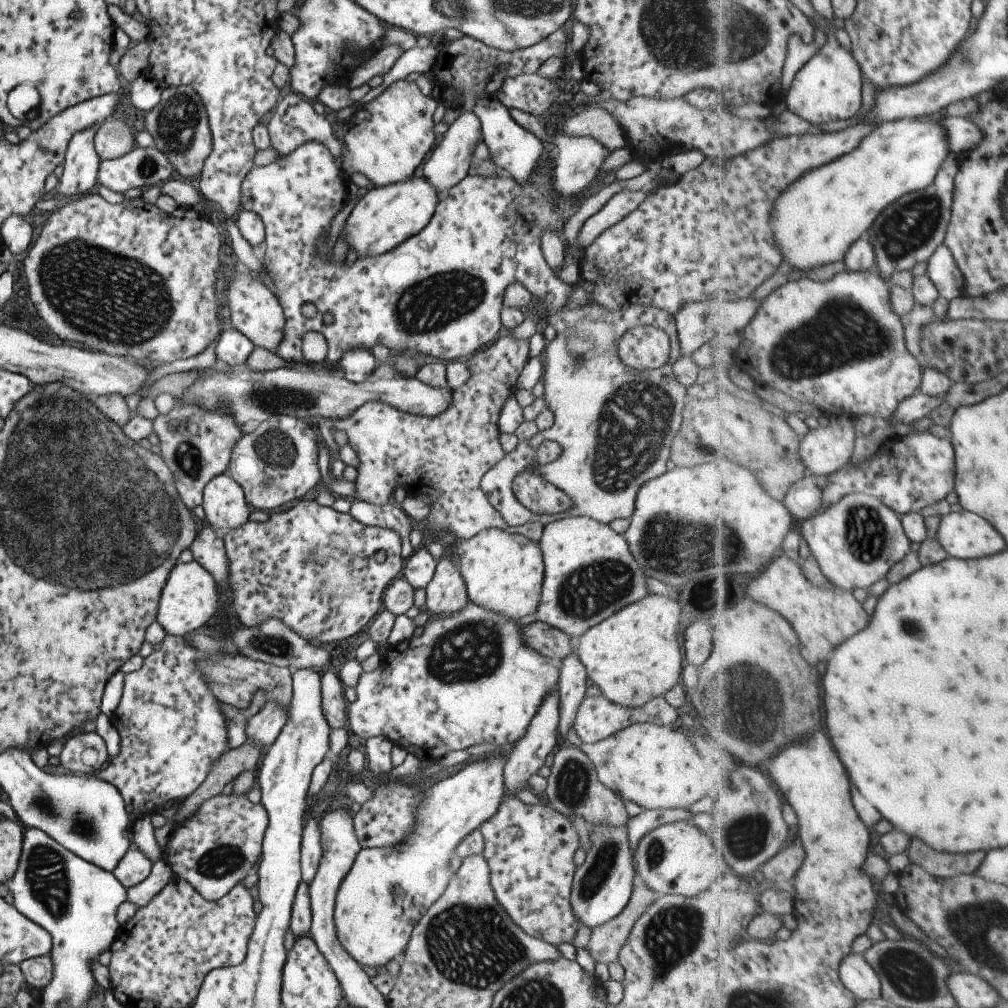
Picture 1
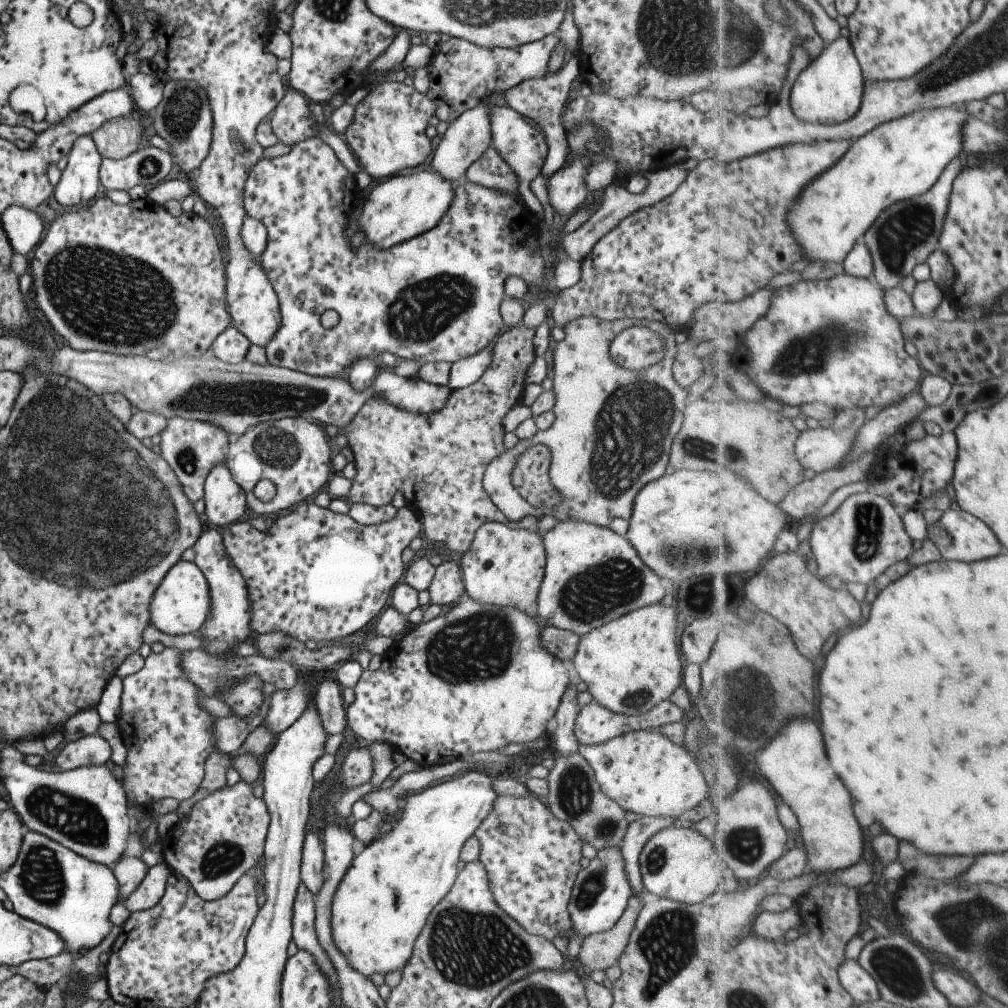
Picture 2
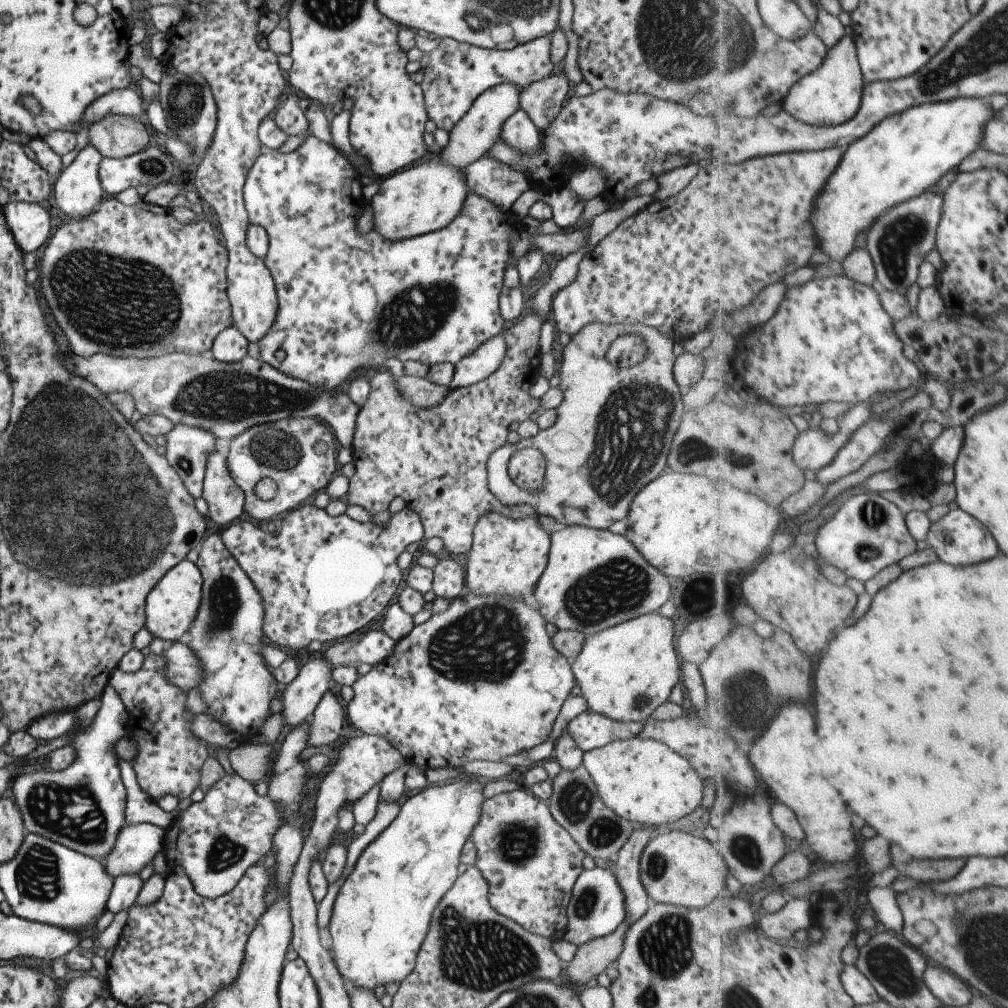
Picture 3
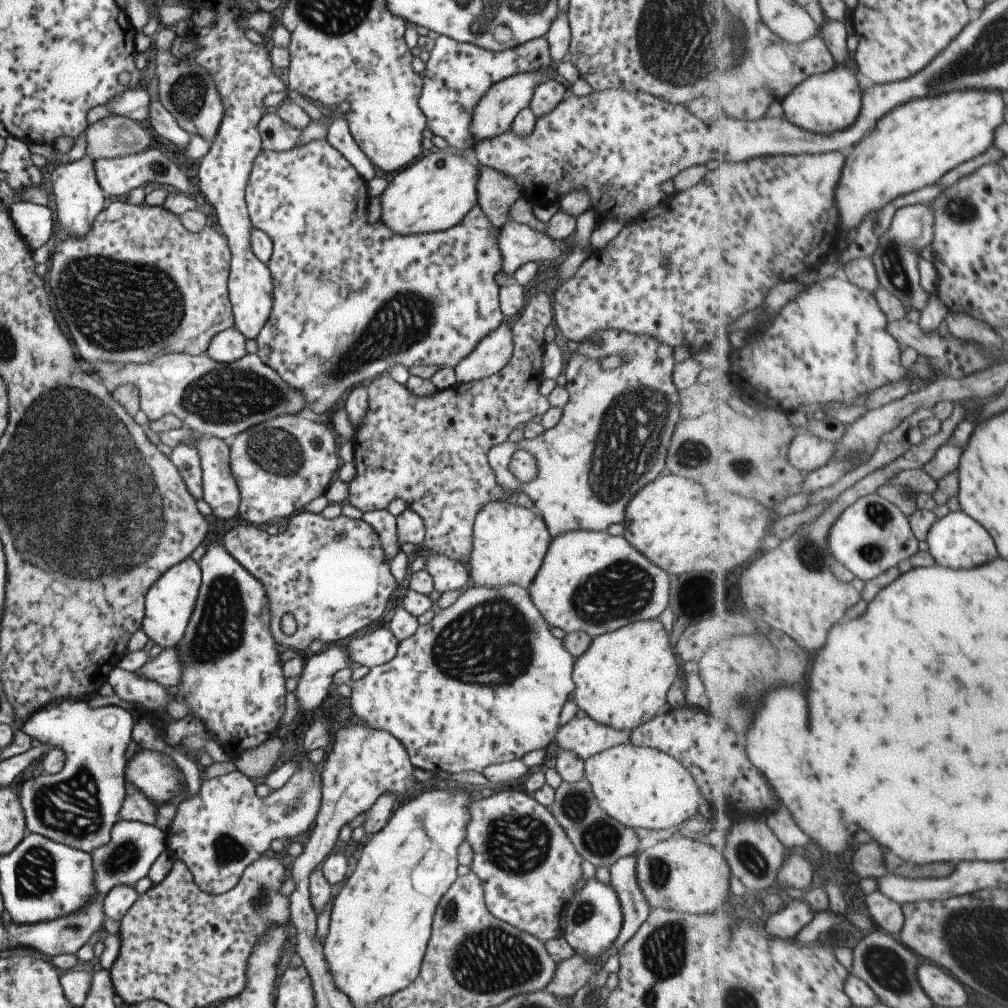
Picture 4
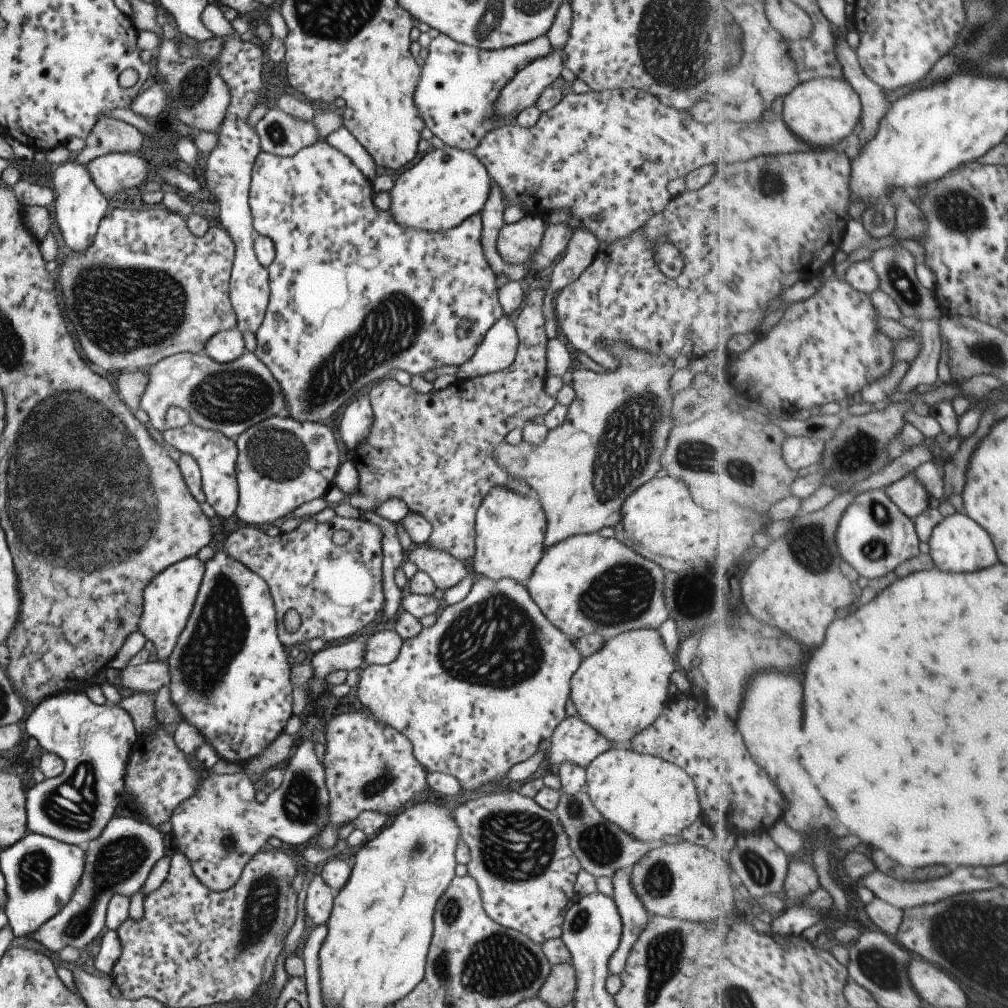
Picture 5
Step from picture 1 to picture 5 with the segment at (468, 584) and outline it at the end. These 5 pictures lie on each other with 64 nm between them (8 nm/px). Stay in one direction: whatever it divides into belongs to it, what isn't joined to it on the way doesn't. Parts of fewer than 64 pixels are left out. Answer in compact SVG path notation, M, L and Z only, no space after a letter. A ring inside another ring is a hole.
M494 486L475 511L474 531L472 569L485 579L513 579L523 584L531 576L544 550L546 516L532 493L522 498L505 487Z

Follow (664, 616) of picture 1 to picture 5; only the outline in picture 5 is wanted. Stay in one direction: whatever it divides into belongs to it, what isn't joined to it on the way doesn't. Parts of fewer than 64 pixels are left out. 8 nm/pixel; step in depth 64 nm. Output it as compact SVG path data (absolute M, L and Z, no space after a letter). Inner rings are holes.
M639 627L603 640L594 653L581 659L570 676L569 696L577 716L603 735L604 739L610 740L612 747L628 746L630 738L653 723L666 706L669 676L678 666L674 656L667 653L657 629Z

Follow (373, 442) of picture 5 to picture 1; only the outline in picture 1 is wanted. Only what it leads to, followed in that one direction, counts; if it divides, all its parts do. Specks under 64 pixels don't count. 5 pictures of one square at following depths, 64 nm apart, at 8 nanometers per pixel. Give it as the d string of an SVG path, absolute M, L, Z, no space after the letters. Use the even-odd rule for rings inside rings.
M510 333L498 338L483 349L475 351L463 362L468 369L467 380L460 387L452 390L451 402L448 407L437 416L424 417L403 412L383 401L367 401L358 406L346 417L328 419L315 418L313 425L321 444L327 450L339 452L339 447L333 440L335 430L342 430L347 435L347 444L354 450L359 466L356 468L356 498L374 505L387 504L391 489L401 487L409 495L427 495L432 500L431 510L423 524L427 532L441 532L444 530L452 536L452 544L461 539L470 539L474 534L485 529L501 529L508 534L521 535L527 540L537 543L542 534L542 526L538 522L527 522L510 527L503 517L489 504L485 493L480 487L483 474L495 466L504 456L499 447L497 437L497 417L506 398L515 391L515 380L521 368L529 359L527 355L528 340L511 340Z

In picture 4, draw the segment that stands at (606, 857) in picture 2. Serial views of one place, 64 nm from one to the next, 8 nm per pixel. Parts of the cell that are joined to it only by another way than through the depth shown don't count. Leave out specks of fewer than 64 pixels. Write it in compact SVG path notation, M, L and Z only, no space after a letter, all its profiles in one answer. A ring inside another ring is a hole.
M595 875L585 880L578 893L574 893L573 898L564 910L564 928L561 936L565 942L581 956L598 957L602 955L614 942L620 926L622 925L622 912L619 899L610 884L601 883Z

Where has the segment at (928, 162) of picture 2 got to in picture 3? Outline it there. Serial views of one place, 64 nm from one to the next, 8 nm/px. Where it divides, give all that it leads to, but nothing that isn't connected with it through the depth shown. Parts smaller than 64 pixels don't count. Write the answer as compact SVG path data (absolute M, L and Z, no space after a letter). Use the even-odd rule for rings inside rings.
M989 98L987 99L955 99L947 102L931 103L915 105L909 110L896 114L891 118L886 118L881 124L878 124L868 135L865 135L862 139L859 139L855 143L851 143L845 151L845 156L842 160L843 168L837 168L839 172L835 171L835 180L831 180L831 184L826 184L827 188L823 190L823 196L818 198L818 207L814 208L812 216L812 224L816 231L816 238L820 243L820 248L831 260L843 263L847 258L847 255L855 249L855 242L857 242L857 236L863 234L871 228L872 224L876 221L878 216L881 216L886 210L897 206L898 204L904 203L909 199L914 199L916 196L927 193L929 188L933 188L949 170L955 170L966 159L967 156L972 155L972 152L979 150L982 146L982 140L986 138L988 130L986 128L986 122L990 121L993 116L993 110L989 105Z

